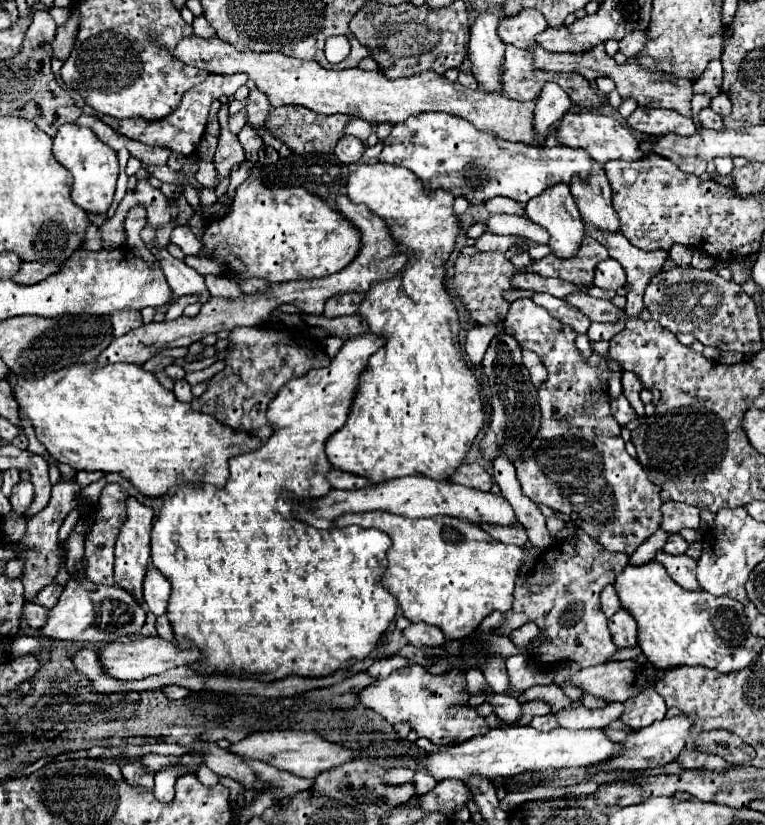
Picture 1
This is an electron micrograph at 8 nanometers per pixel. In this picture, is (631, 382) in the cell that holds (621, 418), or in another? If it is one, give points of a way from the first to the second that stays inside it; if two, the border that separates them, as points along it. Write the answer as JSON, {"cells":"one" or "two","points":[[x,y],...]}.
{"cells":"two","points":[[623,393],[624,396],[626,396],[626,398],[628,399],[628,402],[630,402],[630,404],[632,405],[632,408],[636,411],[637,417]]}

